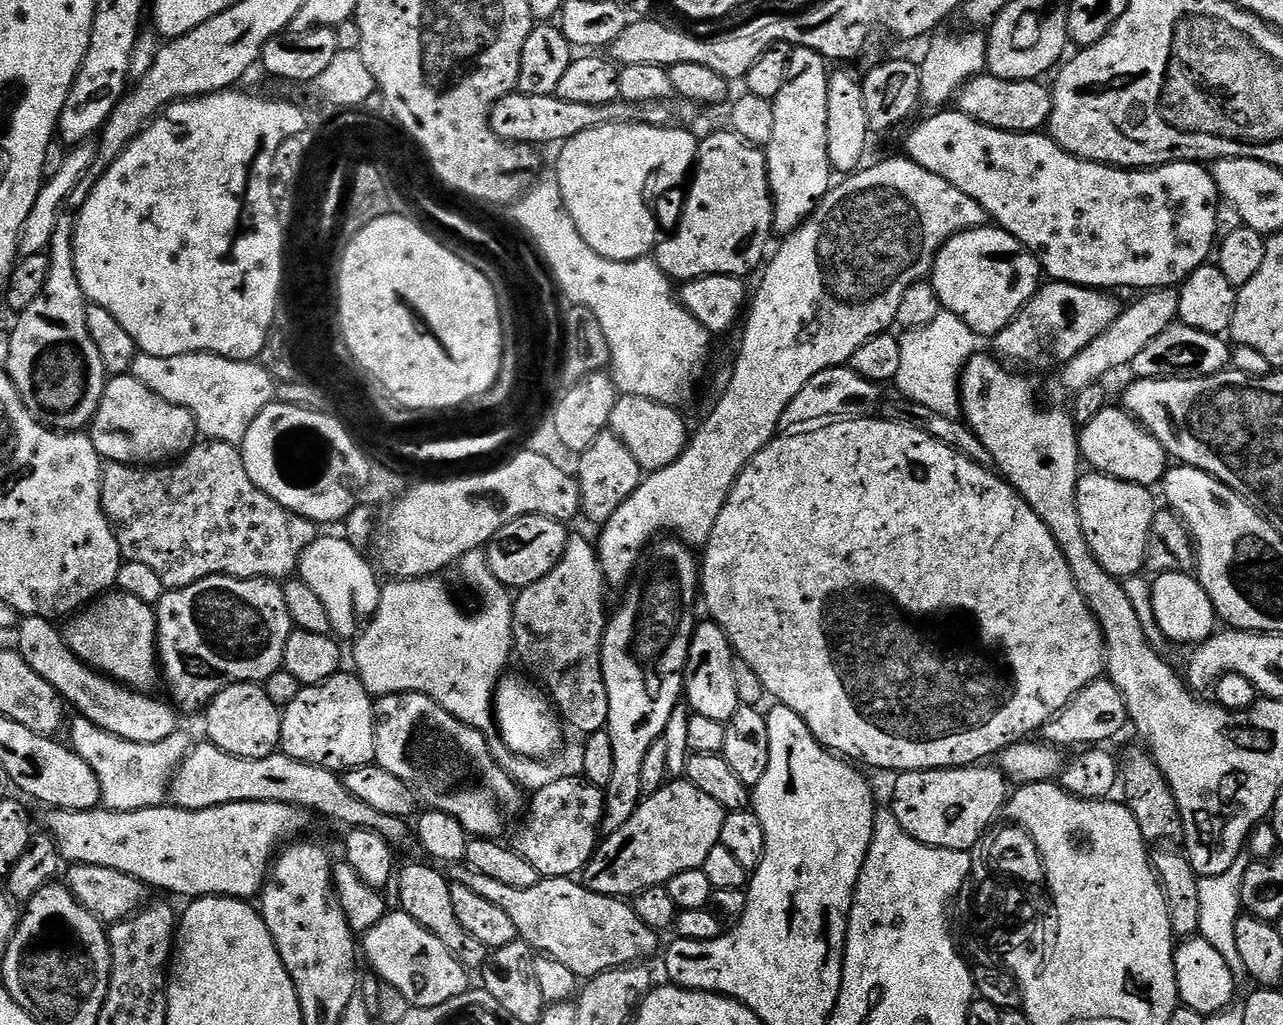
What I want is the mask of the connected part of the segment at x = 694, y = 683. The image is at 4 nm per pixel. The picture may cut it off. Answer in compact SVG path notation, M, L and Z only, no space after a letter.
M714 622L697 623L696 634L688 651L688 666L684 669L686 704L695 715L714 718L714 722L727 724L742 707L738 690L734 687L734 653L724 629Z

